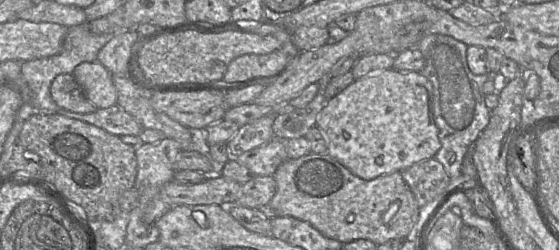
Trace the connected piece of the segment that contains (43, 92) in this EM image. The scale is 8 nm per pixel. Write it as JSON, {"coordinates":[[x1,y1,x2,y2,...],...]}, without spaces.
{"coordinates":[[87,23,70,27,68,28,59,53,21,64,21,74,32,92,32,104,36,108,36,113,61,114,61,111,72,112,59,107,52,99,50,95,50,85,52,81,60,74,73,74,75,67,81,63,97,61,99,51,107,44,111,37,112,35,108,34,92,33]]}

